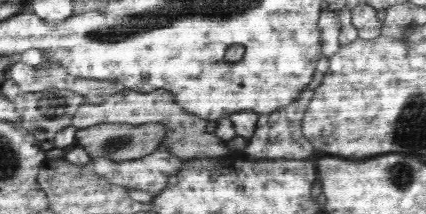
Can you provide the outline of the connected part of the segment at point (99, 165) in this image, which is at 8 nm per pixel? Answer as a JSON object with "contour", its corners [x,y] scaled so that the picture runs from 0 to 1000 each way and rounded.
{"contour":[[[376,692],[340,734],[303,752],[261,752],[242,734],[242,743],[218,752],[218,780],[228,813],[265,864],[354,897],[354,911],[366,916],[392,864],[397,822],[425,790],[432,752],[434,743],[411,734],[394,701]]]}

